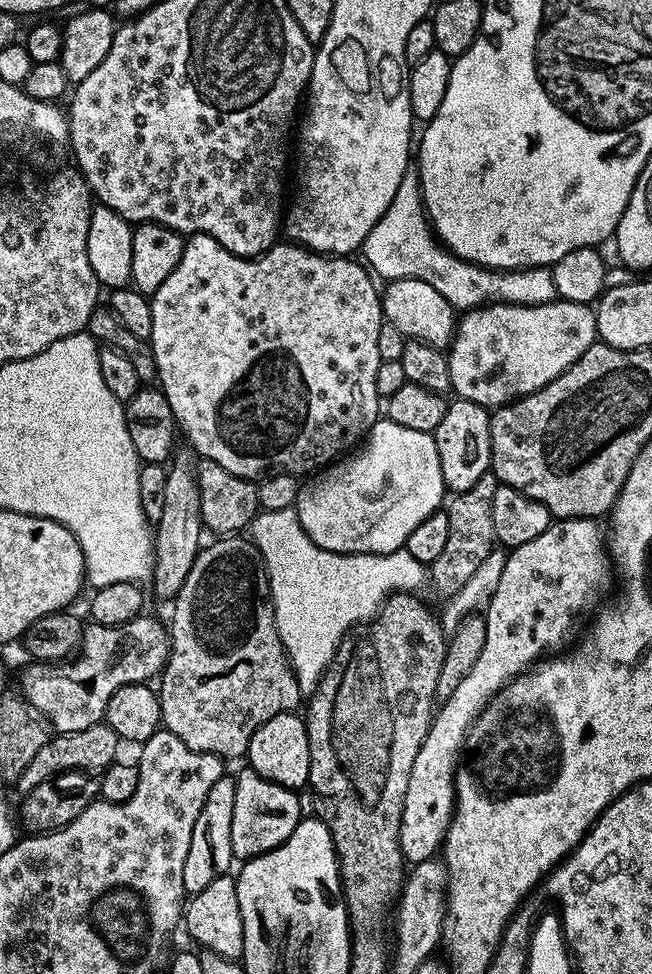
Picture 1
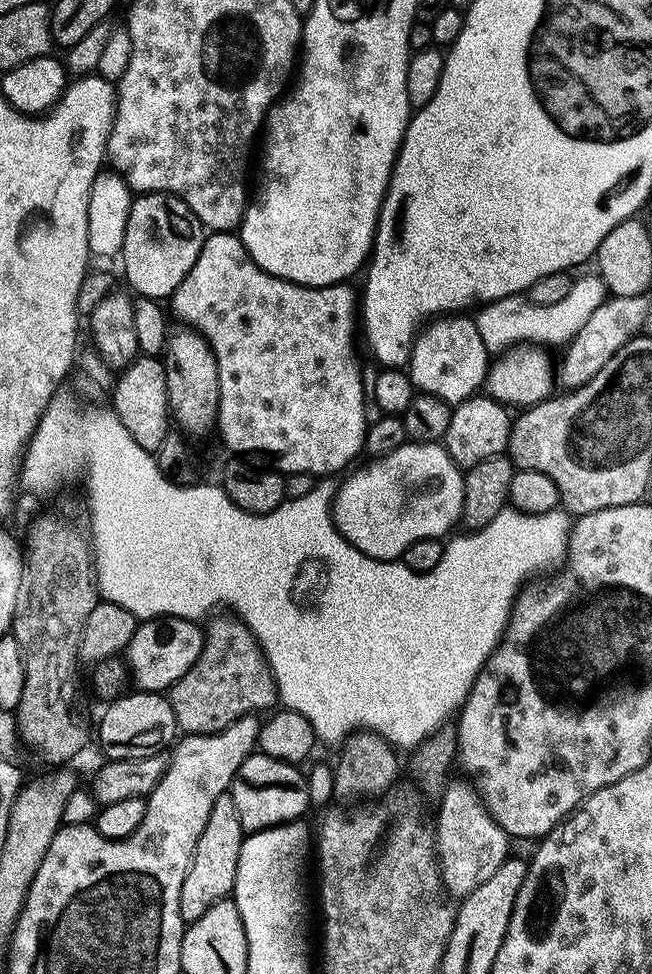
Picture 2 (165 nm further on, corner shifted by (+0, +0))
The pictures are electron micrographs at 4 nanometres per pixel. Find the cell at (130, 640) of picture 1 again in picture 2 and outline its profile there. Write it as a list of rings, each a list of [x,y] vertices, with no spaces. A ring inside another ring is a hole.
[[[154,616],[151,620],[137,623],[134,638],[130,638],[128,647],[122,656],[127,663],[131,683],[141,692],[163,693],[171,689],[194,662],[198,662],[198,654],[204,649],[204,628],[195,620],[187,620],[181,616]]]

